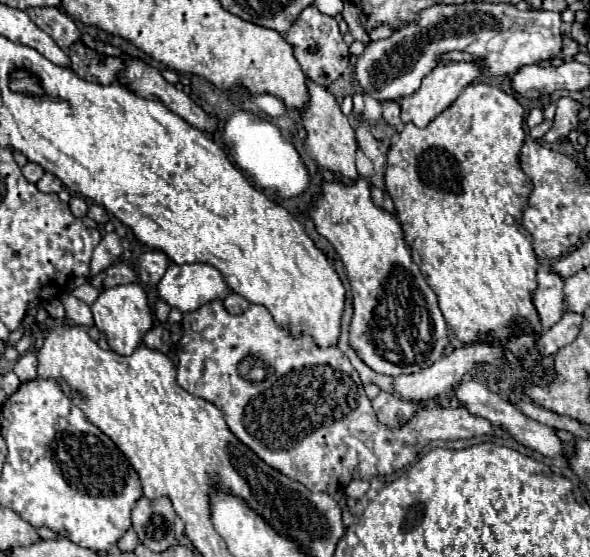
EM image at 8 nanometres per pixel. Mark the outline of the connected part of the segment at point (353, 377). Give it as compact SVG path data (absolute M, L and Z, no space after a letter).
M214 299L206 305L202 305L200 309L196 311L190 311L190 313L184 313L182 317L182 337L180 337L180 345L176 343L176 355L178 355L178 385L182 389L186 389L188 393L192 395L198 395L210 403L214 403L222 413L224 413L224 419L230 427L230 431L244 443L248 445L264 463L268 463L270 467L274 467L276 471L288 475L290 479L296 479L300 481L302 485L306 485L310 491L326 491L330 495L334 495L340 487L346 487L352 479L360 477L364 481L372 479L372 477L378 477L378 475L390 475L390 473L396 473L400 471L402 467L410 465L414 461L414 457L420 453L420 449L430 443L430 441L436 441L436 439L472 439L472 437L478 437L478 435L496 435L496 437L502 437L504 435L504 429L492 425L488 419L484 417L478 417L478 415L472 415L468 409L464 407L458 407L458 409L450 409L450 407L424 407L418 411L418 415L408 421L404 427L400 429L388 429L386 425L382 425L372 407L362 407L360 401L356 401L358 397L356 395L364 395L364 389L362 389L362 381L360 381L360 375L358 371L352 367L350 359L338 349L338 347L328 347L328 349L320 349L312 343L310 337L300 337L300 339L294 339L288 335L286 329L278 327L270 315L270 311L264 307L264 305L250 305L248 311L244 311L244 315L232 315L226 311L226 307L222 305L222 299Z

